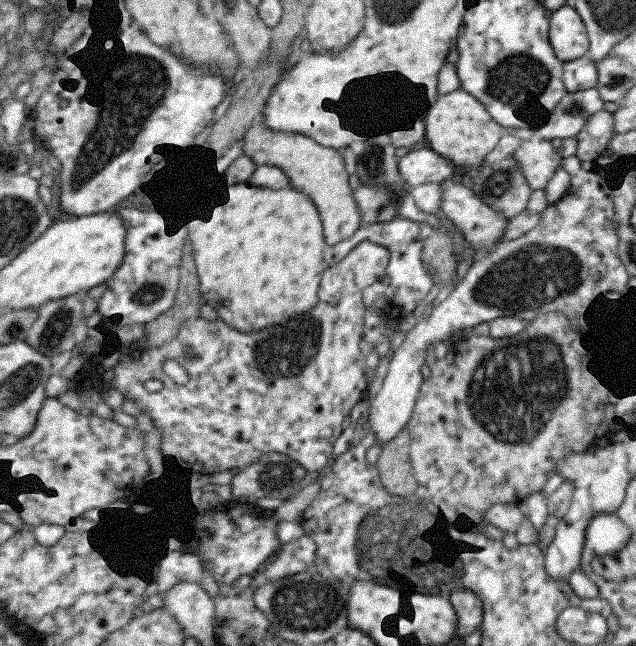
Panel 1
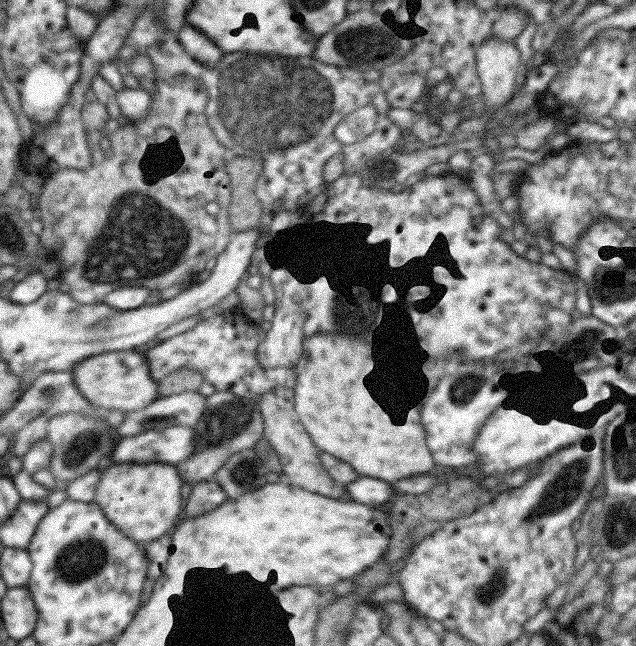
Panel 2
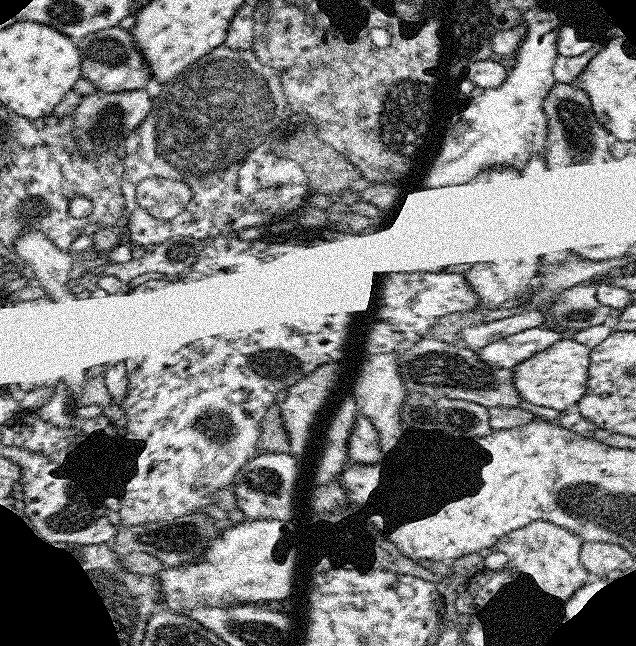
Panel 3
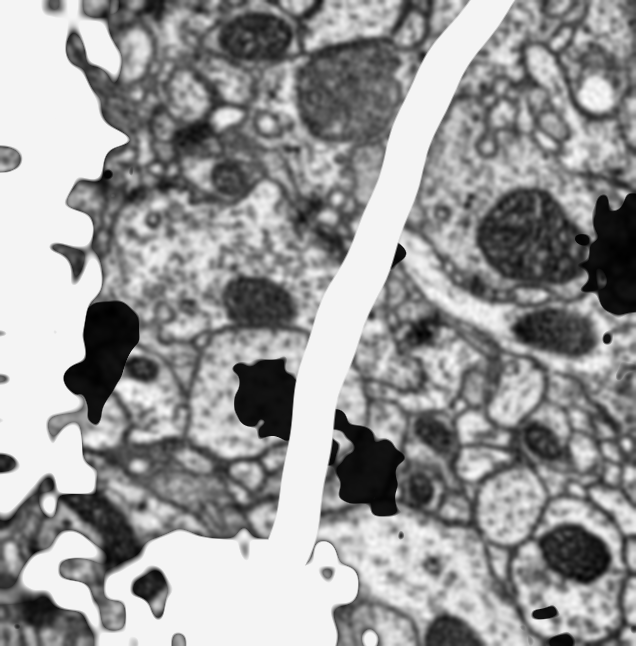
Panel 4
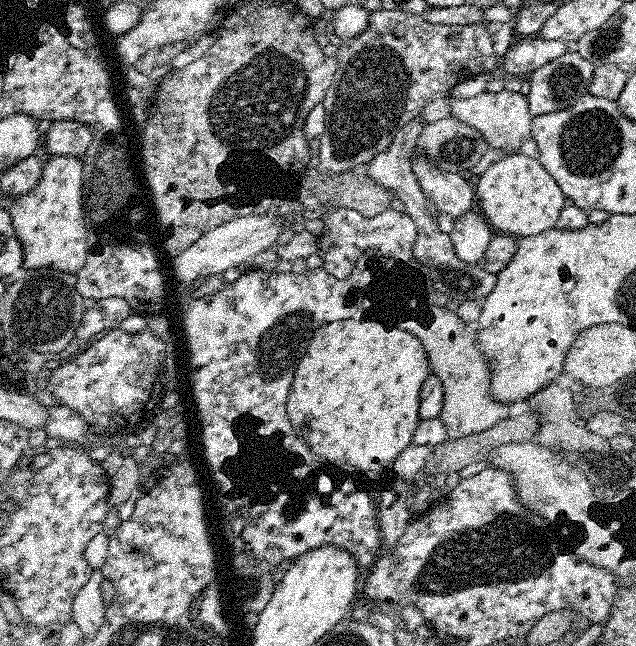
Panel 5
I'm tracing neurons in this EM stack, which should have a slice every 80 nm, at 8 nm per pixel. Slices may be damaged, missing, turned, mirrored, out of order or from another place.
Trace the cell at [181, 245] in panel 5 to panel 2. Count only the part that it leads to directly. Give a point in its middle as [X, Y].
[243, 212]

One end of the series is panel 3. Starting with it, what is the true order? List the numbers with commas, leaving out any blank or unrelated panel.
3, 2, 4, 1, 5

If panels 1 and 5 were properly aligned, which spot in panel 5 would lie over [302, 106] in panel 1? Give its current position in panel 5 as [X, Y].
[513, 376]

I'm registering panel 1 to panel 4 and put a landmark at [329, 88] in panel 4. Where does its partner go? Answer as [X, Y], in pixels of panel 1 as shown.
[377, 549]

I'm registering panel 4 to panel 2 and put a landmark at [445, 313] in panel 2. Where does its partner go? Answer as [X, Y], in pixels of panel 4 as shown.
[156, 309]

